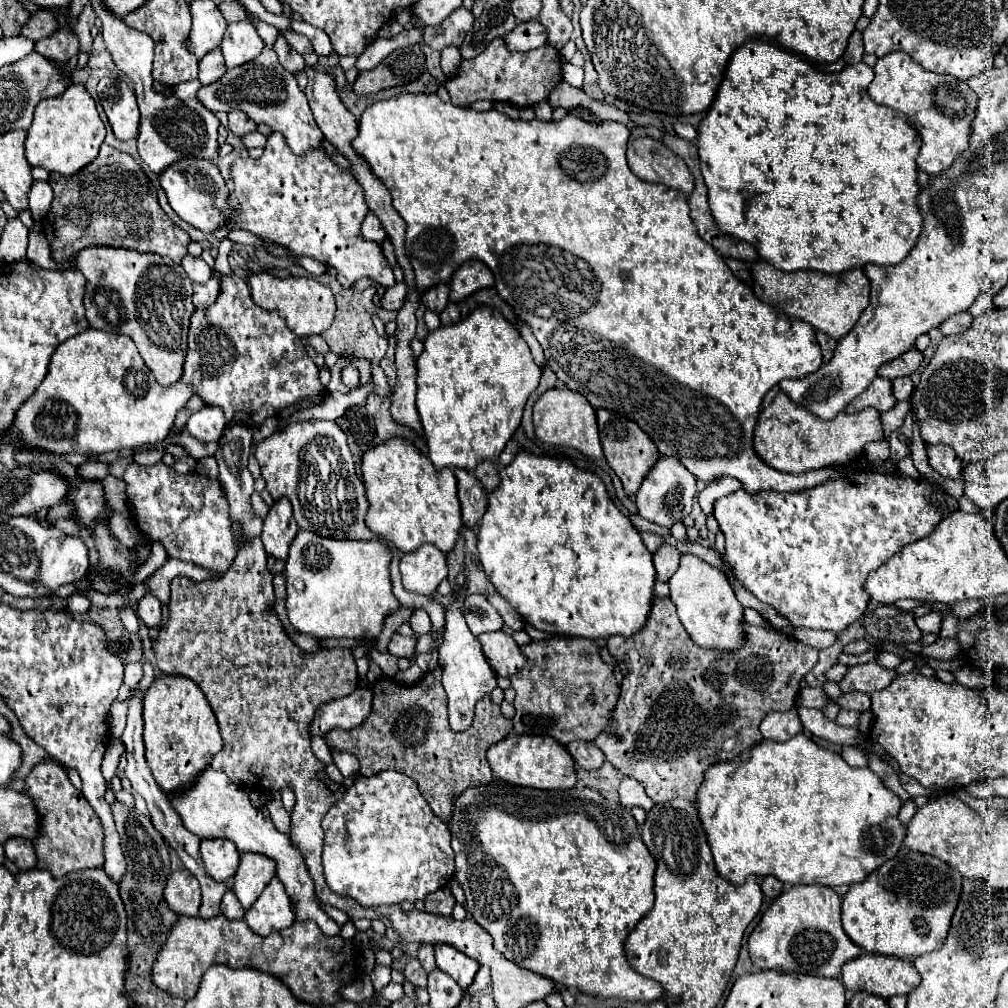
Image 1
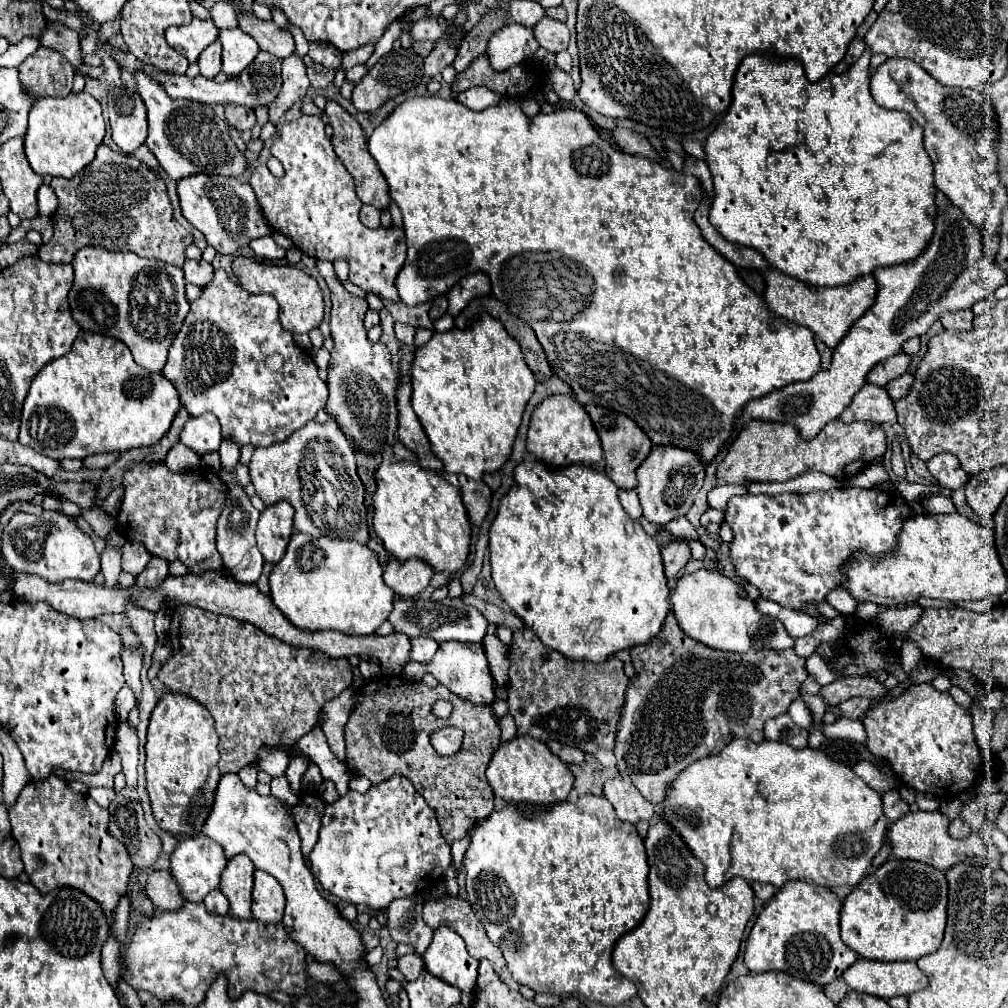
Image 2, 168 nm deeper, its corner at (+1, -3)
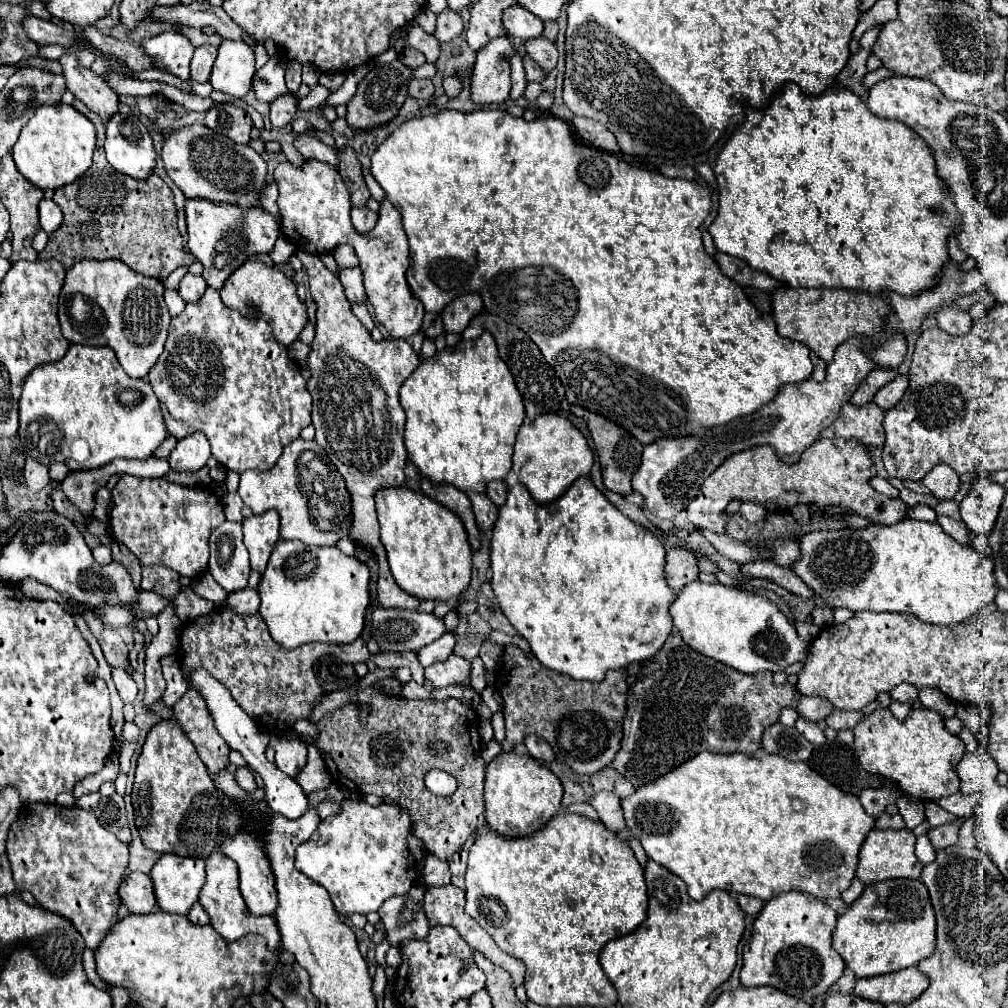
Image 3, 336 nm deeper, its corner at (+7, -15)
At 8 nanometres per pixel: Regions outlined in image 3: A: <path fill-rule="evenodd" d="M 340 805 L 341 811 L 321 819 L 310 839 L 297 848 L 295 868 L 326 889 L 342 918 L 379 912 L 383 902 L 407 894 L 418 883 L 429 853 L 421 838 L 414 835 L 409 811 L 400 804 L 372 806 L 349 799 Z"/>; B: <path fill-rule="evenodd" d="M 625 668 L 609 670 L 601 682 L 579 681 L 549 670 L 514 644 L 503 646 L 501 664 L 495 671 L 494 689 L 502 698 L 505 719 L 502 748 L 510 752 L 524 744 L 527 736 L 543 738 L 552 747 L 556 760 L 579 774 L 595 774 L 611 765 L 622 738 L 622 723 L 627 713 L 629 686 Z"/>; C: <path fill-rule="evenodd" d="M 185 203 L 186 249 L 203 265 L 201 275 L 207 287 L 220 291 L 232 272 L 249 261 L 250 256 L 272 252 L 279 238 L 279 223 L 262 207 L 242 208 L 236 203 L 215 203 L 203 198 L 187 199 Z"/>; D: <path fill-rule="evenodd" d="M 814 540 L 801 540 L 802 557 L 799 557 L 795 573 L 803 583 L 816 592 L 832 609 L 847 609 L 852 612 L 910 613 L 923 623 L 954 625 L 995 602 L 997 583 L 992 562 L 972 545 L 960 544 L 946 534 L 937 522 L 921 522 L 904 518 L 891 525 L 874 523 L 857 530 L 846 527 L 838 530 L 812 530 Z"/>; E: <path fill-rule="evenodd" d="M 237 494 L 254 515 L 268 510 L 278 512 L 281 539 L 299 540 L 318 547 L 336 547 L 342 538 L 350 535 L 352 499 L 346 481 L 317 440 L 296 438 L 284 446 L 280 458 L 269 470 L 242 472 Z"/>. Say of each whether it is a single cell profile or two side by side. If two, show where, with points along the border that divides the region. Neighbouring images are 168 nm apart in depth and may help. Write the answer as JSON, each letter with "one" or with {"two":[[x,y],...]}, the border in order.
{"A":"one","B":"one","C":"one","D":"one","E":"one"}

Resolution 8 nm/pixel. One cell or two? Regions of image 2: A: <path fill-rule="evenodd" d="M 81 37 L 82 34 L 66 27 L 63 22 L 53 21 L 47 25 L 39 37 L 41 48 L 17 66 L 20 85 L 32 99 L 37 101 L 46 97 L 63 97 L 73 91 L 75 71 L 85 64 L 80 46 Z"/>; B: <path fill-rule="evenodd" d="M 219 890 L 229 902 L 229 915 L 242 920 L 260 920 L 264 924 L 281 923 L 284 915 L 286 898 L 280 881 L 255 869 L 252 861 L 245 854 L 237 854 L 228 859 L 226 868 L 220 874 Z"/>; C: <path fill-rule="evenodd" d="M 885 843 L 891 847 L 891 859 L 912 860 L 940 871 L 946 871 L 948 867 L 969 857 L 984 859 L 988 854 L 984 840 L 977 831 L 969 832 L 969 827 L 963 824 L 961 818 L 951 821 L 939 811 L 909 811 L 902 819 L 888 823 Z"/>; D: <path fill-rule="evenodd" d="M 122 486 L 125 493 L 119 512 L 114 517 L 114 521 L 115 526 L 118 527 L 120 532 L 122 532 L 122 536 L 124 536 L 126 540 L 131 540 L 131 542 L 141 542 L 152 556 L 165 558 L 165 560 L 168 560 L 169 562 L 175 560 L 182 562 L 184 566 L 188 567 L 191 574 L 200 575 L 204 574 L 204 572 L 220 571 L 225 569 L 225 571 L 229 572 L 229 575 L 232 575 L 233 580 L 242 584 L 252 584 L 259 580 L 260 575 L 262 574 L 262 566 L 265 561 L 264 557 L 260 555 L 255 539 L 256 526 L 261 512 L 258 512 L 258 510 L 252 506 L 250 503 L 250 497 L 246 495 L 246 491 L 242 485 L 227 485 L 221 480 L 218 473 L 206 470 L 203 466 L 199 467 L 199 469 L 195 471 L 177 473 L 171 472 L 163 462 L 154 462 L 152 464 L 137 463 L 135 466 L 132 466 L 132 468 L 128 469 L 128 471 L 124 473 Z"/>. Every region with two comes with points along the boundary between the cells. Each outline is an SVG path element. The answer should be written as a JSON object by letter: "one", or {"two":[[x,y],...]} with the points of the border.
{"A":{"two":[[41,47],[50,47],[58,51],[75,70]]},"B":{"two":[[255,869],[250,888],[250,911],[253,918]]},"C":{"two":[[951,821],[948,824],[948,833],[952,838],[964,838],[968,831]]},"D":{"two":[[227,485],[228,491],[225,504],[215,522],[214,536],[215,548],[223,568]]}}

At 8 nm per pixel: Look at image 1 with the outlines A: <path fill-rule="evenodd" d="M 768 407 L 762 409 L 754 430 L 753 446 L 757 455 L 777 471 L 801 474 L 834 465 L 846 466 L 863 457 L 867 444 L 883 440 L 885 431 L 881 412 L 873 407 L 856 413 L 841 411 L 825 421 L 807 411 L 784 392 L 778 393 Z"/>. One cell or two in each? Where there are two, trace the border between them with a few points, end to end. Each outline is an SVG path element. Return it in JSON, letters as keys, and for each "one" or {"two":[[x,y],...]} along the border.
{"A":"one"}

